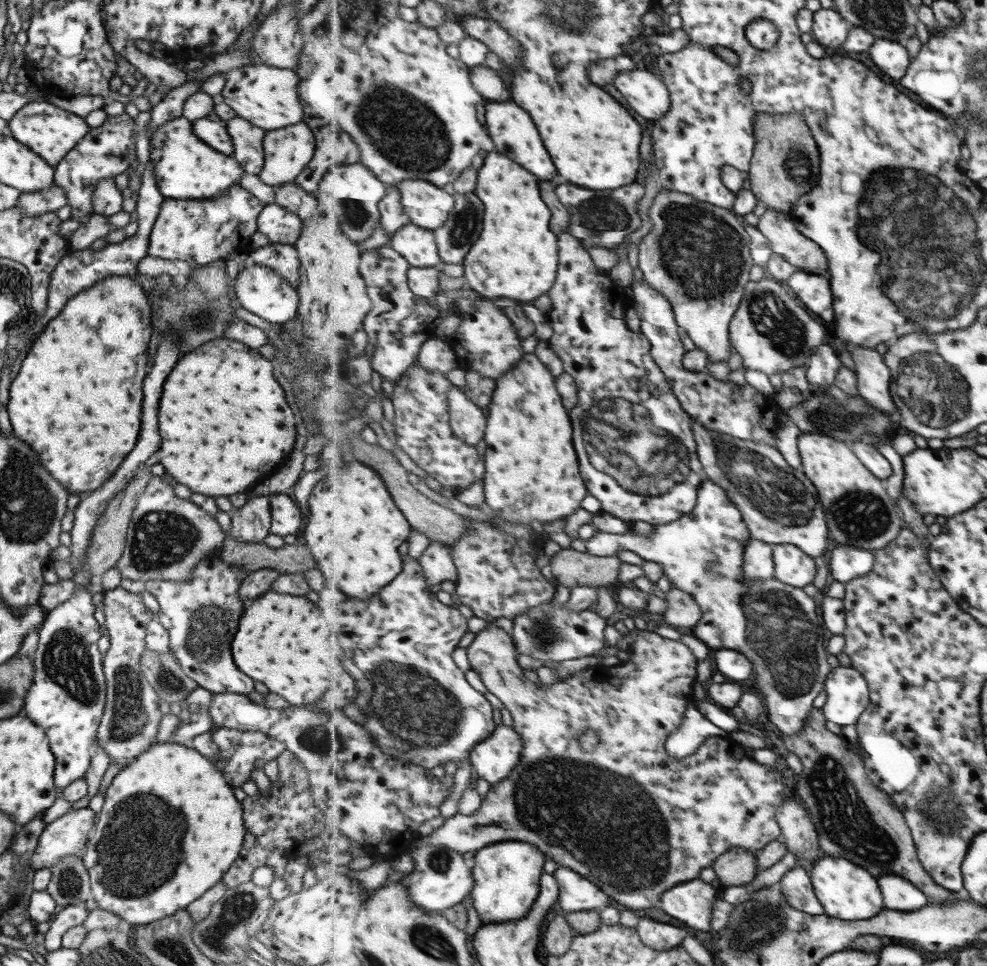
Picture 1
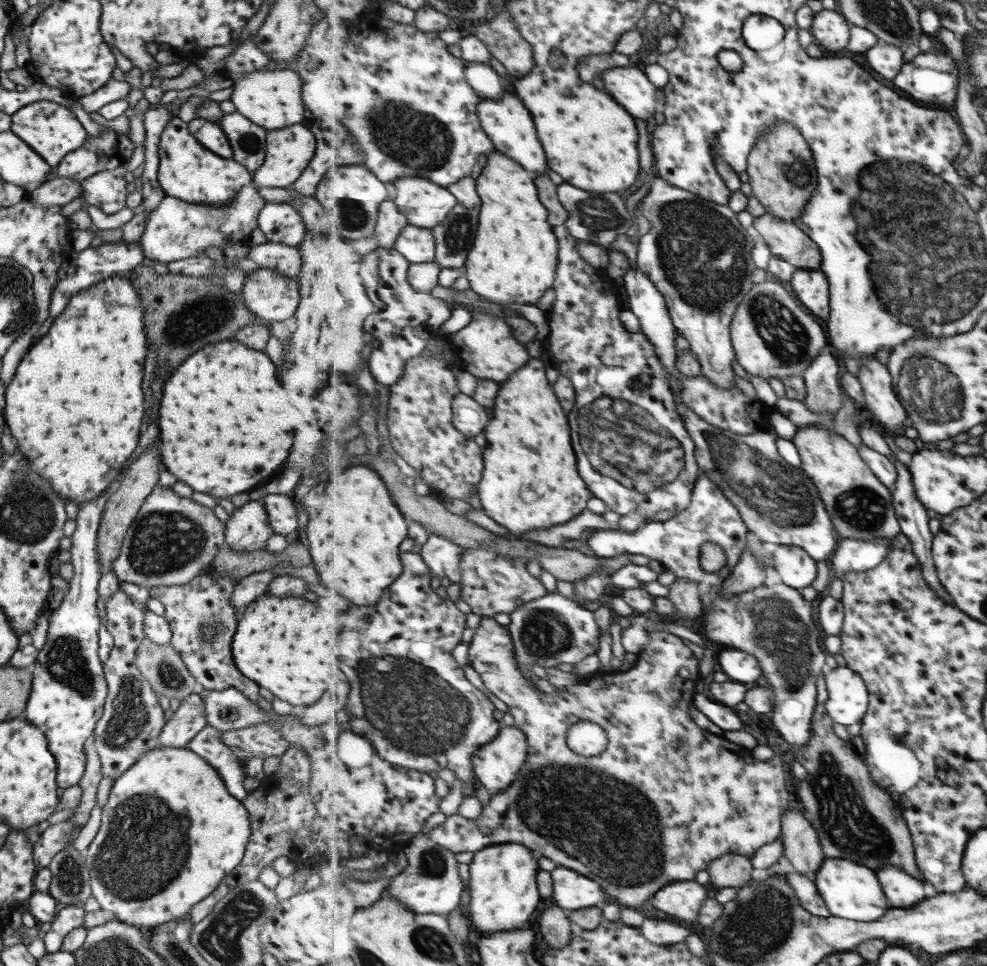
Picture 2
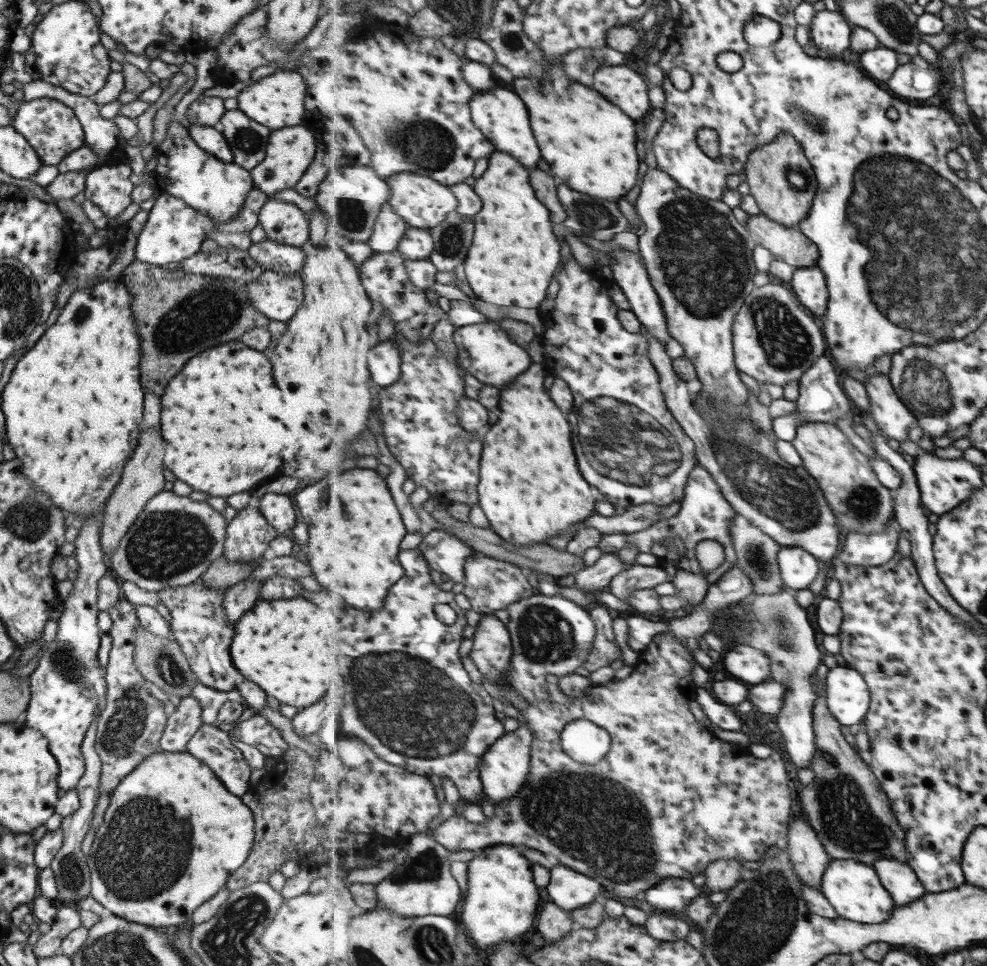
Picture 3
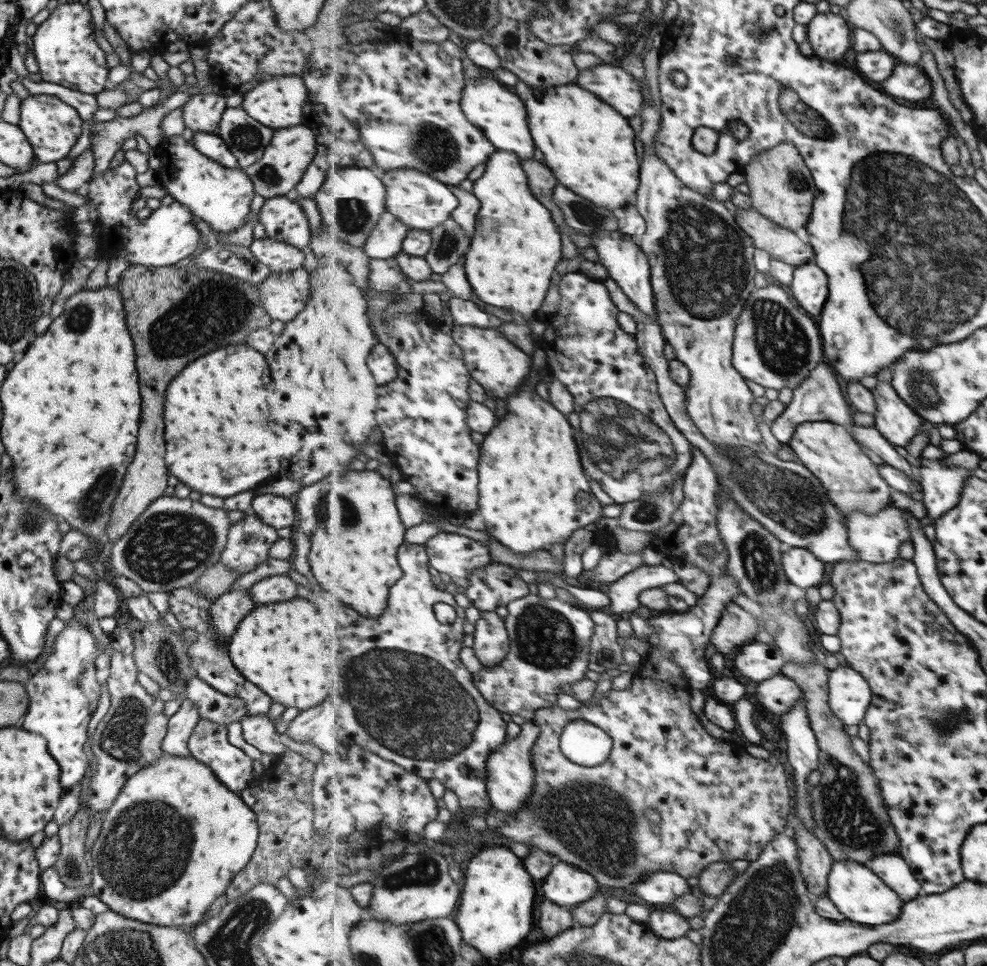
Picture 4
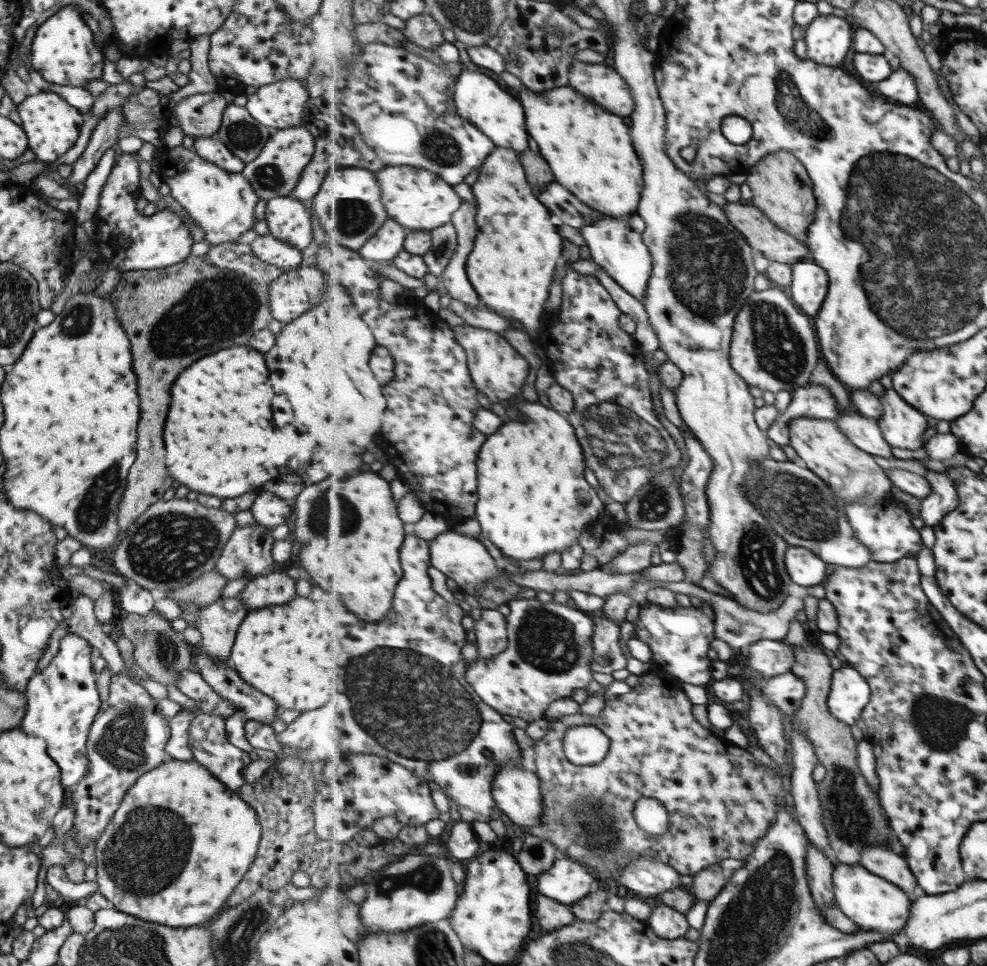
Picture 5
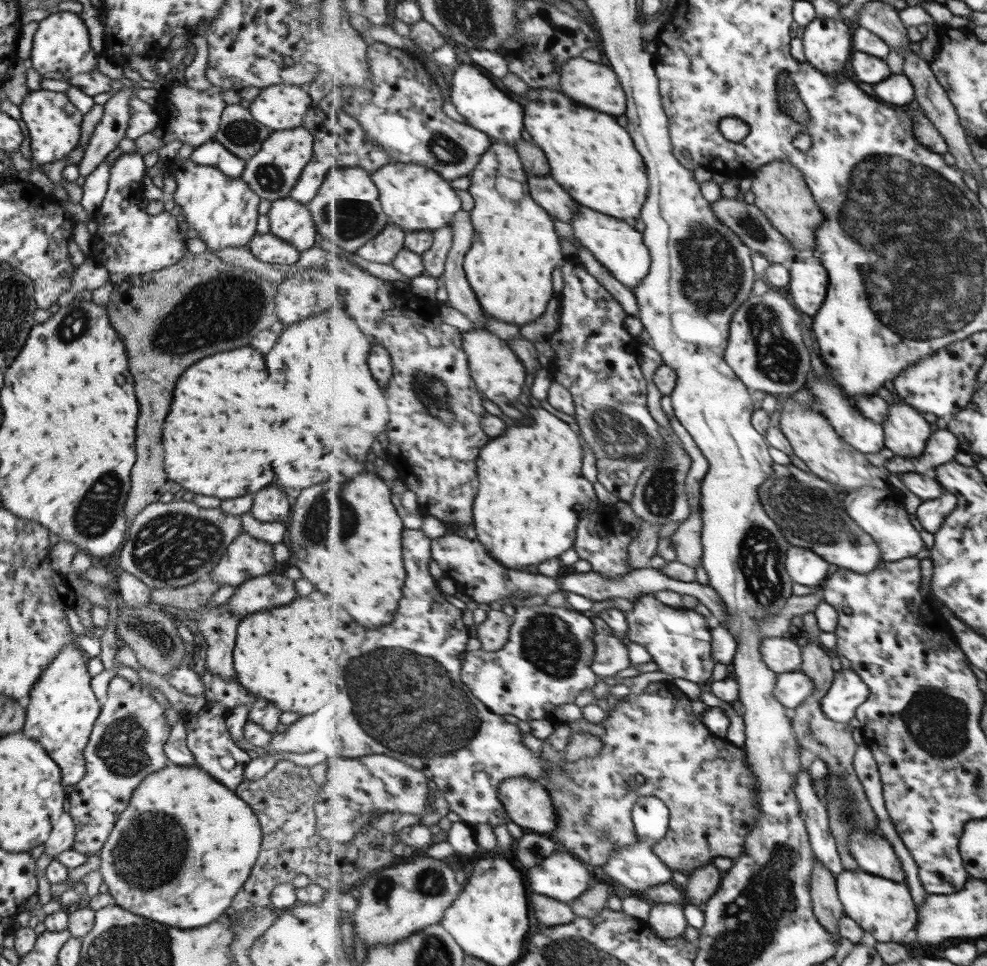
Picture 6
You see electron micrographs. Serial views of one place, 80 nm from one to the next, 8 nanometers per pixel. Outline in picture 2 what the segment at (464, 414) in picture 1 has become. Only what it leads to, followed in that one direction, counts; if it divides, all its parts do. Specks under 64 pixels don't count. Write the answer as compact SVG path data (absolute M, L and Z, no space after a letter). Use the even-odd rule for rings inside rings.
M456 394L452 407L456 428L463 435L473 438L481 434L485 430L485 426L489 424L489 414L487 414L485 406L475 402L471 394Z

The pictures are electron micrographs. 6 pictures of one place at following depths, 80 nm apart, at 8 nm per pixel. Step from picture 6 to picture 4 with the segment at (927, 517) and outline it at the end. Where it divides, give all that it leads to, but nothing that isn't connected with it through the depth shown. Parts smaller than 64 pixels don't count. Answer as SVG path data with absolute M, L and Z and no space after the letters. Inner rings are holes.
M920 458L921 499L927 516L935 522L960 504L971 471L963 466L945 465L939 459Z

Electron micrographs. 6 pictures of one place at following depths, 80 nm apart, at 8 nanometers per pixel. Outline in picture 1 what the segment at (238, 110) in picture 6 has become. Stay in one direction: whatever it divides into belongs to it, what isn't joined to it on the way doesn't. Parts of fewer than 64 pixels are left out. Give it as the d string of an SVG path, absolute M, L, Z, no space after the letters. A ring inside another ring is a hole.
M235 117L226 121L226 129L233 148L231 156L237 165L244 170L244 173L259 174L264 160L261 138L265 132L259 130L257 126L251 126L243 118Z

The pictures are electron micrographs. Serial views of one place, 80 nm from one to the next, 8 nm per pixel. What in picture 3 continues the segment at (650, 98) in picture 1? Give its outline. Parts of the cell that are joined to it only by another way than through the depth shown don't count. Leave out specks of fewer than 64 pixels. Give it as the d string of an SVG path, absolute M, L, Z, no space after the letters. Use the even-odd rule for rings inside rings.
M625 64L621 66L601 66L588 82L593 82L595 90L599 90L603 96L607 96L613 104L621 106L635 121L640 119L646 121L653 107L649 102L649 82L645 82L645 79L645 76Z

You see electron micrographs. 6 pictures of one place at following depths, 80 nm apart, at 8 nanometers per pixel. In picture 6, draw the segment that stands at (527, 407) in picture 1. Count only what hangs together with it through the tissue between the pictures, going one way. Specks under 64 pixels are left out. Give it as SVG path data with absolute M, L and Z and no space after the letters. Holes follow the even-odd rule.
M531 408L533 424L511 426L507 434L495 438L484 446L478 461L480 489L474 506L474 526L479 539L495 560L510 569L525 570L529 564L539 566L542 562L557 558L576 545L577 527L582 516L600 508L601 503L593 483L581 476L583 470L583 448L581 438L571 424L559 416Z

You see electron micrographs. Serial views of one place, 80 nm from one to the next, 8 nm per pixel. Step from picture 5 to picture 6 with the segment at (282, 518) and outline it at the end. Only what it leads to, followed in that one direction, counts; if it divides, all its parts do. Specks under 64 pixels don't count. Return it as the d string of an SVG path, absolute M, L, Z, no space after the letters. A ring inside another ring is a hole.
M261 488L253 496L253 504L249 514L261 522L286 521L290 515L290 506L282 490L277 488Z

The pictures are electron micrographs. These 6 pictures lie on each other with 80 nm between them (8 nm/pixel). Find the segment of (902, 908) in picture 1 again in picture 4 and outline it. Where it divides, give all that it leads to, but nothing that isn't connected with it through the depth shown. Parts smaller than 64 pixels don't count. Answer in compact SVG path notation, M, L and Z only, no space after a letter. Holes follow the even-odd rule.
M878 854L866 865L871 867L906 902L919 896L921 882L901 854Z

